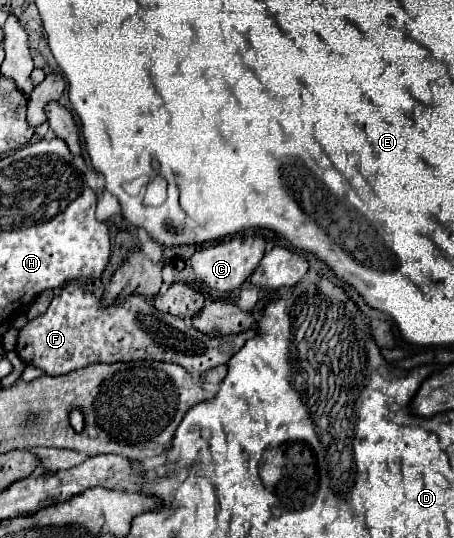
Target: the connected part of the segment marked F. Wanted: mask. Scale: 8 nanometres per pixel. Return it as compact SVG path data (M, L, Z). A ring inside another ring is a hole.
M76 282L62 288L62 292L52 300L46 314L30 320L20 332L16 342L16 354L24 364L36 366L44 370L50 376L68 374L72 370L86 368L90 364L114 364L114 362L134 362L134 360L162 360L172 362L188 372L206 372L210 368L216 368L220 364L228 364L228 360L244 346L246 340L258 336L258 328L232 334L232 336L208 336L200 330L186 326L182 318L172 318L172 314L160 314L154 310L152 302L144 300L142 296L132 296L126 302L120 302L110 308L100 306L100 298L96 298L92 292L82 290Z

